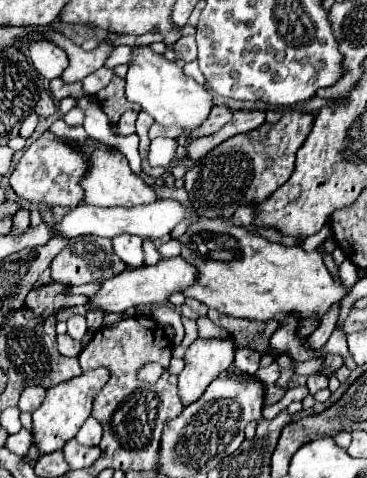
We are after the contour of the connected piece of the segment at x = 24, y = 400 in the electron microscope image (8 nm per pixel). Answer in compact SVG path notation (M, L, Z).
M30 386L30 388L24 388L22 396L20 396L20 404L18 408L22 412L34 412L40 404L42 404L42 398L46 396L46 390L42 386Z

